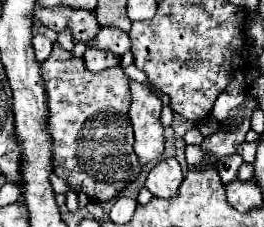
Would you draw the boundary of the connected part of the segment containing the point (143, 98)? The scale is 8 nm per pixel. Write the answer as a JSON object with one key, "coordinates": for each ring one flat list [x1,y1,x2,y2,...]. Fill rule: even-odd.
{"coordinates":[[131,82,133,102,129,108,129,118,135,130,135,154,141,166,161,158,165,148,163,124,159,120,161,100,143,84]]}

